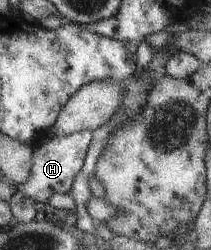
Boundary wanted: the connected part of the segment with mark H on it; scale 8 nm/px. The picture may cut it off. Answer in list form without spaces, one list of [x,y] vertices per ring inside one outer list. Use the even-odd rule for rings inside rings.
[[[82,129],[70,134],[57,134],[48,142],[44,142],[41,150],[32,159],[29,179],[24,184],[18,185],[17,189],[21,190],[34,202],[39,201],[44,204],[48,203],[48,199],[54,193],[70,193],[71,184],[81,167],[83,167],[83,161],[87,155],[92,135],[93,132],[90,129]]]

